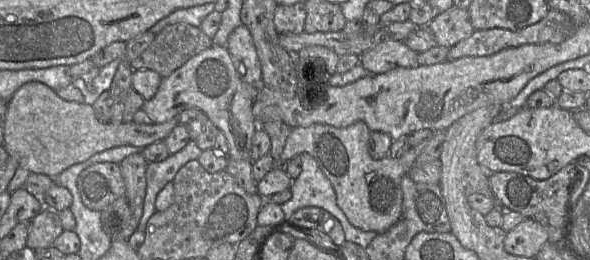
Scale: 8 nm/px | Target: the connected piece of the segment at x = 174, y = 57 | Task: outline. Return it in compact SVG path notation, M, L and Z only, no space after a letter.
M177 23L164 27L151 45L129 62L134 71L153 70L165 78L212 45L199 27Z

